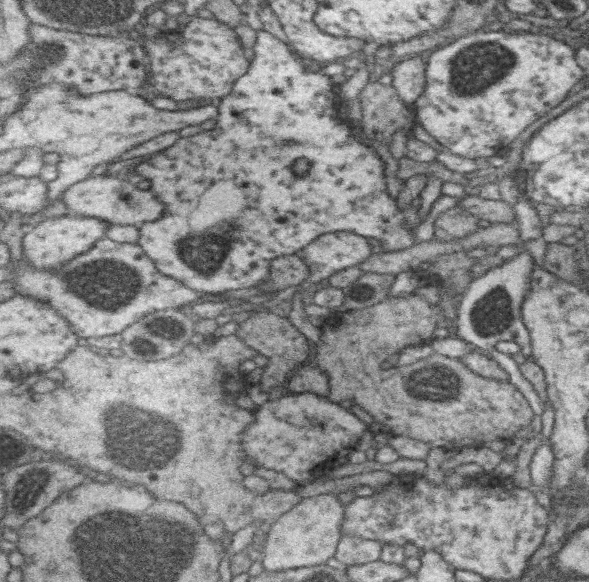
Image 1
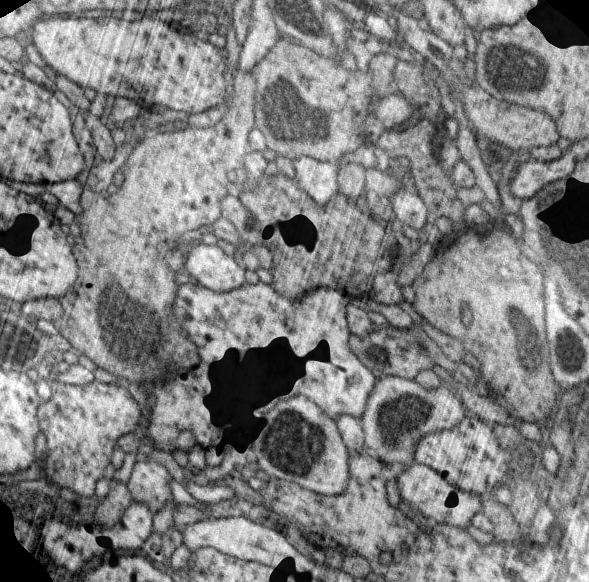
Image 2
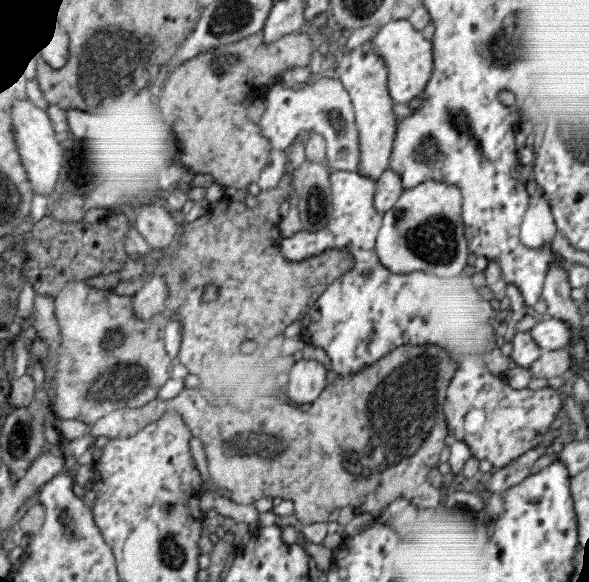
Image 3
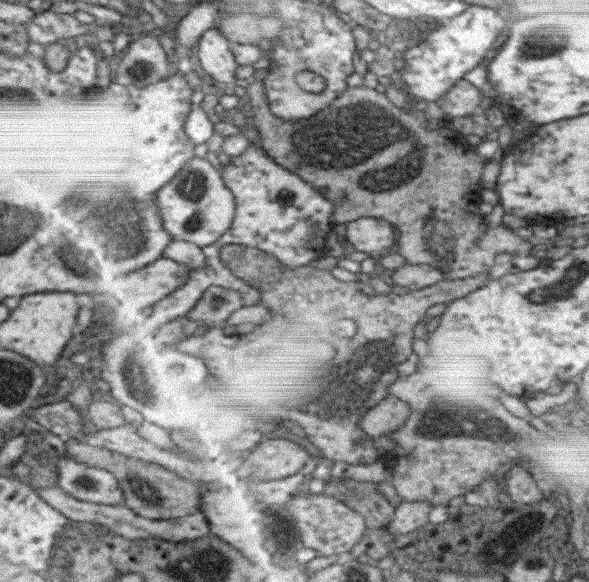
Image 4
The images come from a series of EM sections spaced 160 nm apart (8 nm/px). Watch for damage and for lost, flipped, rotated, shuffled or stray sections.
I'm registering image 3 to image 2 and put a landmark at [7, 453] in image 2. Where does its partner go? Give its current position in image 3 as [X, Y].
[564, 482]

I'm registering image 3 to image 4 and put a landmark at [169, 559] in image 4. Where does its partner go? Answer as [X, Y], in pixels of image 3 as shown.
[122, 55]

